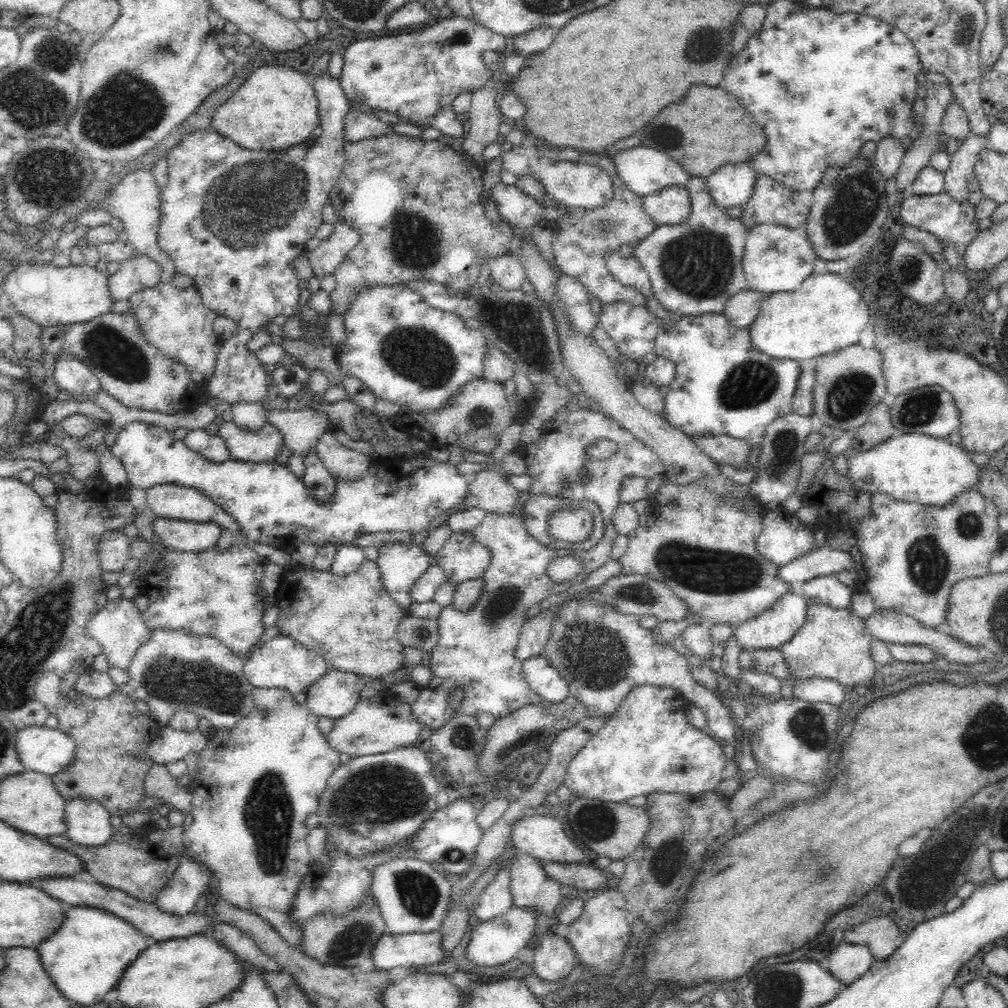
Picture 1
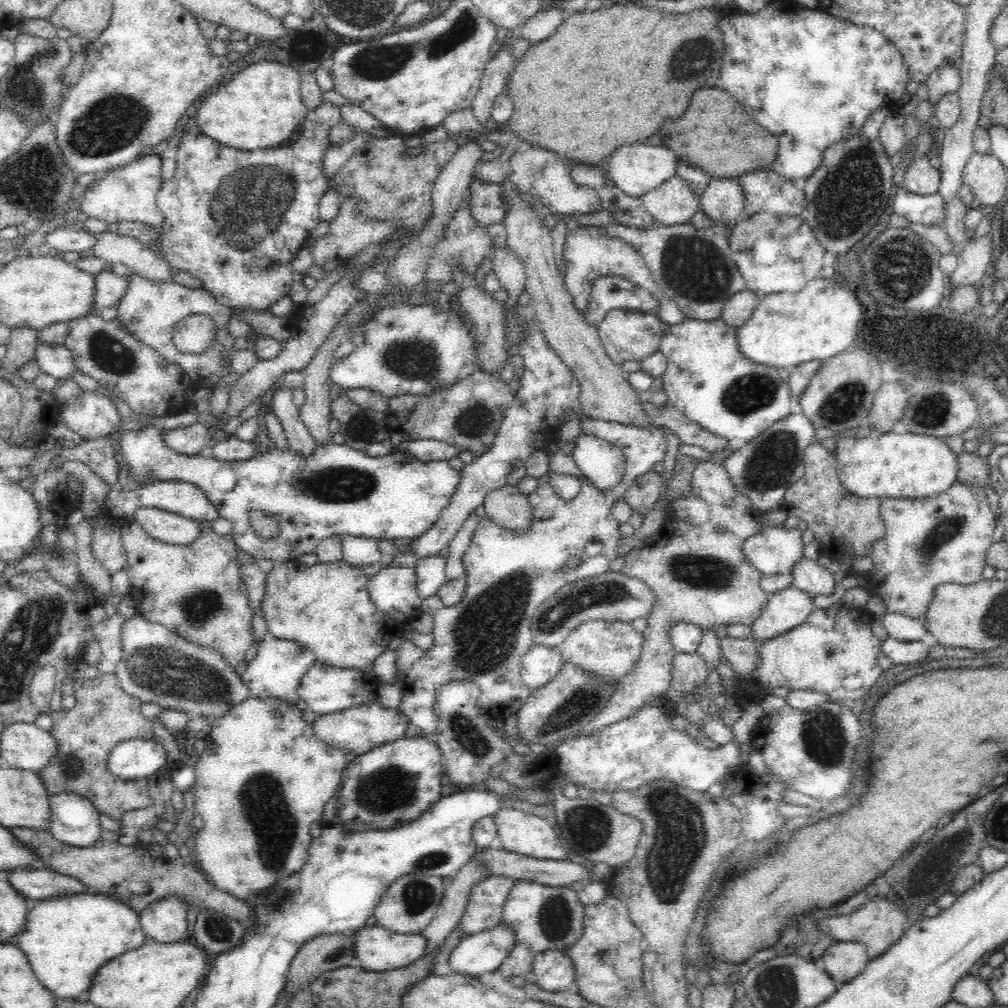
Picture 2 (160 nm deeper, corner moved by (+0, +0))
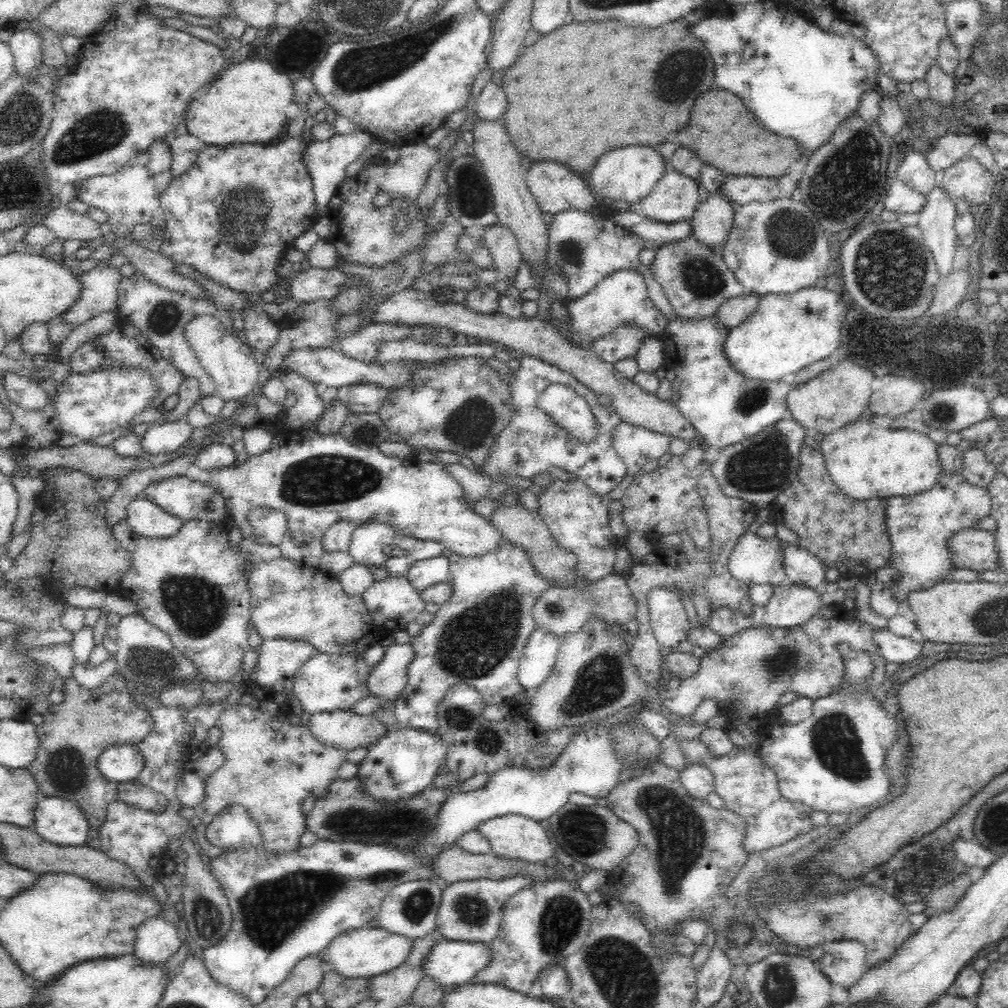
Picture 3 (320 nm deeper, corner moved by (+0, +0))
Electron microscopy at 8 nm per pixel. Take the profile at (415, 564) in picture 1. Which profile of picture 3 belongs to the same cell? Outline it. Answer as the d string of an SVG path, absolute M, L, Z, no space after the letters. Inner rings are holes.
M405 576L374 582L361 598L372 621L378 625L384 625L388 620L399 620L402 626L406 626L416 621L426 606Z

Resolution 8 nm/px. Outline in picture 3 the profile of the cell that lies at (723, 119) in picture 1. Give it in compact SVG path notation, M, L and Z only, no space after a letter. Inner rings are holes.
M726 90L700 94L694 102L688 126L678 134L682 146L694 150L703 163L711 164L722 174L780 178L789 175L792 162L800 160L801 146L794 138L782 138L760 128L752 112ZM768 144L768 146L756 146Z

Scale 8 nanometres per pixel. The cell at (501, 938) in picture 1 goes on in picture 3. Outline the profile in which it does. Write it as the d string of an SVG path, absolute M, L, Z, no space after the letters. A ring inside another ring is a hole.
M444 939L436 942L422 960L422 973L442 988L454 988L470 982L488 960L488 945Z

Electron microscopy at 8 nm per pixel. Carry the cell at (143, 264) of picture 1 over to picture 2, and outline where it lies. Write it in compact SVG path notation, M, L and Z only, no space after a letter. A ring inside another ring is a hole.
M100 271L94 275L94 298L92 298L92 311L118 306L120 299L126 294L128 278L116 276L113 271Z

